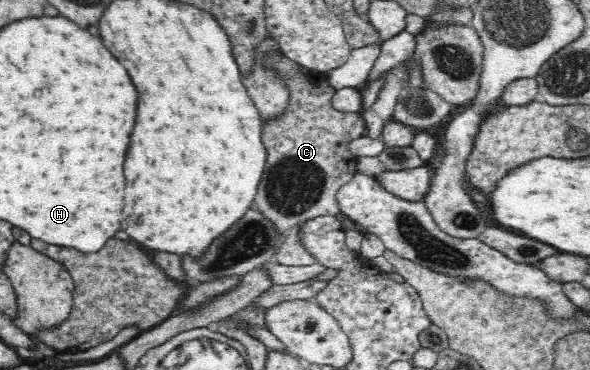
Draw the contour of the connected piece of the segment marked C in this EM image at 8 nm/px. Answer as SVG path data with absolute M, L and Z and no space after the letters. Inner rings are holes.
M284 54L271 55L266 63L278 69L282 79L290 85L290 104L284 116L268 124L263 122L261 141L266 151L266 160L252 207L270 218L281 233L285 228L300 225L316 216L340 215L336 192L357 171L357 157L348 150L347 144L350 140L365 136L365 124L362 124L359 114L342 114L331 105L336 90L330 86L325 73L300 66L286 59Z

